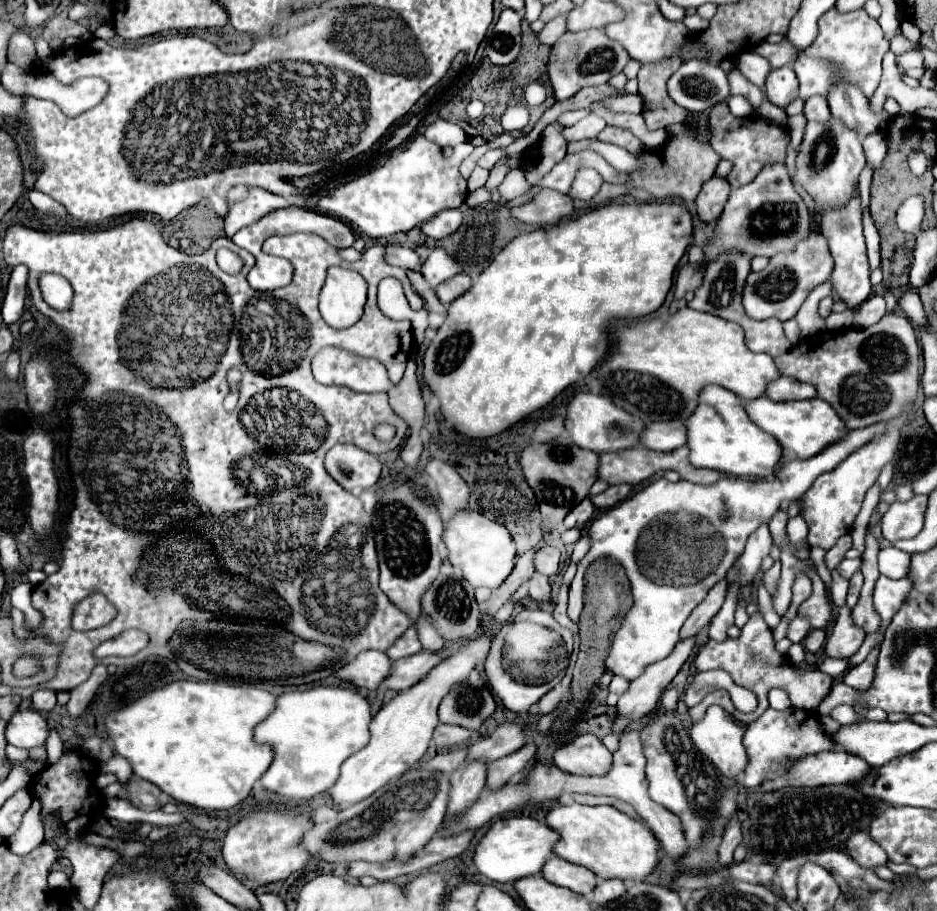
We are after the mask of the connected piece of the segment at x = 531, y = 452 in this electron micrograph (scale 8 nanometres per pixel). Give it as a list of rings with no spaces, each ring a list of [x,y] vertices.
[[[561,436],[547,444],[527,446],[521,452],[521,466],[529,486],[535,490],[535,496],[541,508],[543,530],[547,532],[551,532],[555,526],[563,522],[567,512],[571,512],[571,508],[575,508],[575,504],[579,504],[589,494],[589,488],[599,478],[597,474],[599,456],[595,452],[587,452],[571,444],[569,436],[565,436],[565,440]]]

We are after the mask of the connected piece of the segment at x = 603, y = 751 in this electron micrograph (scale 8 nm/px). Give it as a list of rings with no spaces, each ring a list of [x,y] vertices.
[[[593,734],[577,736],[573,742],[559,748],[553,760],[563,772],[579,776],[601,776],[611,768],[611,752]]]

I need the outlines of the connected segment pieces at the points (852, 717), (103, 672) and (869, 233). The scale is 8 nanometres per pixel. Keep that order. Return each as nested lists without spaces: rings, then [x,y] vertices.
[[[839,706],[839,708],[835,708],[831,712],[831,718],[835,718],[841,726],[851,726],[851,724],[857,724],[857,722],[863,720],[851,706]]]
[[[99,664],[93,670],[93,674],[91,674],[91,678],[87,682],[83,682],[77,688],[71,690],[71,700],[65,706],[67,712],[69,712],[69,716],[77,718],[77,716],[81,716],[85,712],[85,708],[89,706],[89,702],[93,700],[97,688],[105,682],[105,678],[107,678],[107,666]]]
[[[869,212],[863,214],[863,228],[865,228],[865,238],[867,238],[869,264],[871,264],[871,270],[875,270],[879,266],[879,262],[881,262],[881,256],[879,256],[879,232],[877,232],[875,222],[871,220]]]

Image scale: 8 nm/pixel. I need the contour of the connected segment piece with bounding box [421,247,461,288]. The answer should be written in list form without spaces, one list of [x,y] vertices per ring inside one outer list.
[[[439,247],[431,250],[427,264],[421,266],[421,274],[431,284],[431,288],[439,286],[443,280],[449,280],[451,276],[455,276],[459,272],[461,272],[461,266],[451,256],[447,256],[445,250]]]

